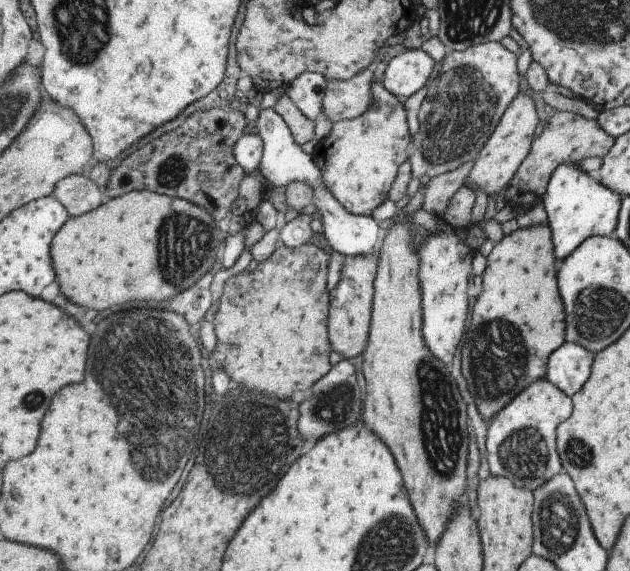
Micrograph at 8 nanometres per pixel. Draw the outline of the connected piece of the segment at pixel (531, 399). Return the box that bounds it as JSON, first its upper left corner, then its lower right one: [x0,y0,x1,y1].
[485,379,571,491]

